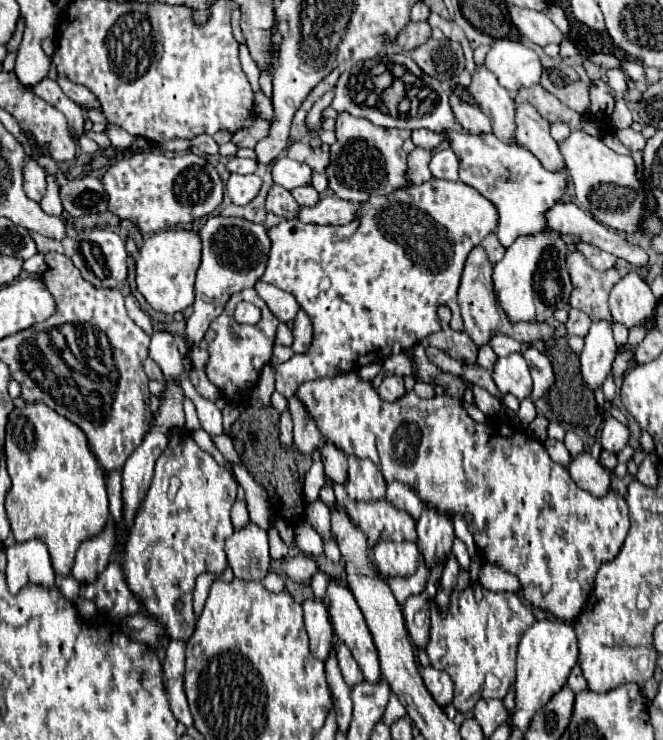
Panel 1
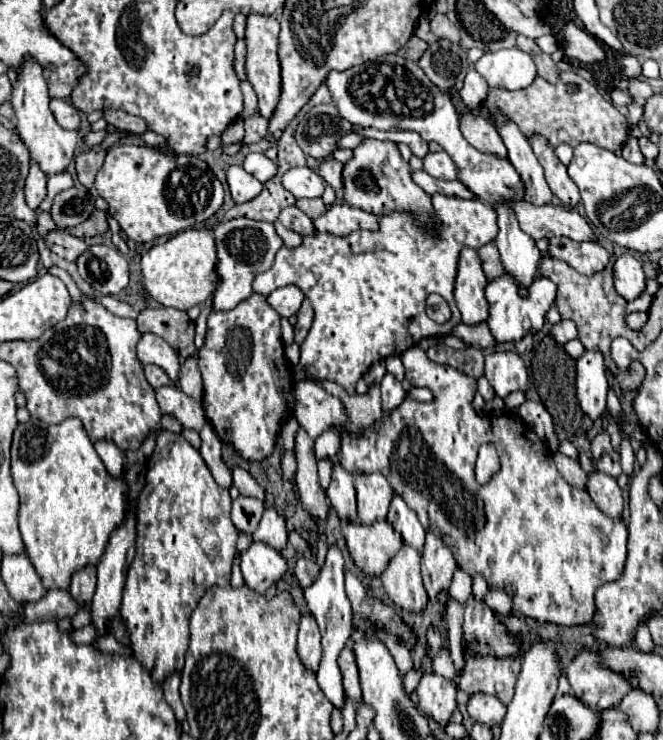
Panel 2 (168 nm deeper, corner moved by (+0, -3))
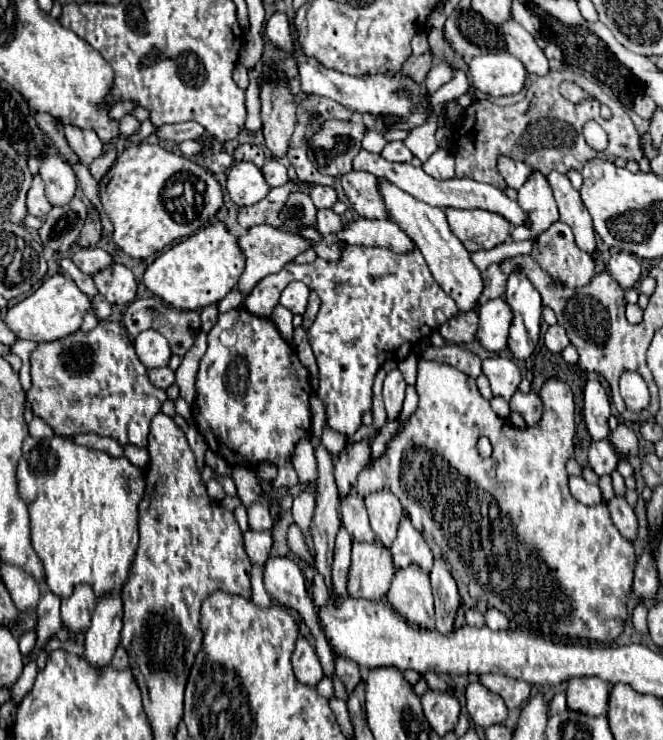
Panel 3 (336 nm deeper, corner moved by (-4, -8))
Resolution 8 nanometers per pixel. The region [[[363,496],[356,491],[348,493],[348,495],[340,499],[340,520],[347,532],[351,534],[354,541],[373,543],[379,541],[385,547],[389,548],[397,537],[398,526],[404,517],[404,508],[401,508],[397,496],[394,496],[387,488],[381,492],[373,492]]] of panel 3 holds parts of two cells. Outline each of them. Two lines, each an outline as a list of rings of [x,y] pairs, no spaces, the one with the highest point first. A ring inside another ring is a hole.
[[[385,488],[381,492],[367,494],[364,504],[376,541],[389,548],[397,537],[399,523],[405,515],[401,502]]]
[[[356,491],[340,499],[340,520],[354,541],[373,543],[376,537],[363,500],[363,496]]]

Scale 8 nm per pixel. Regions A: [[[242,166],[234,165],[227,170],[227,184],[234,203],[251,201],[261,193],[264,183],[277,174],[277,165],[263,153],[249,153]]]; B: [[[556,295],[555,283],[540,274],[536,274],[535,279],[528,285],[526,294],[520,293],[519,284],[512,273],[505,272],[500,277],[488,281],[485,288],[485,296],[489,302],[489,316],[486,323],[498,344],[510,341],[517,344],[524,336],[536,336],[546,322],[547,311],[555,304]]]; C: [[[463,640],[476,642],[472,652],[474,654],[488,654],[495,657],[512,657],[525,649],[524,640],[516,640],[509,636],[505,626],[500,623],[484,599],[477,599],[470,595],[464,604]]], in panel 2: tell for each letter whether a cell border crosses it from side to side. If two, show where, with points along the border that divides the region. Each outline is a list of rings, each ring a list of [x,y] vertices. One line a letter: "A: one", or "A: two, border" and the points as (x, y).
A: two, border (242, 165), (250, 174), (263, 183)
B: one
C: one

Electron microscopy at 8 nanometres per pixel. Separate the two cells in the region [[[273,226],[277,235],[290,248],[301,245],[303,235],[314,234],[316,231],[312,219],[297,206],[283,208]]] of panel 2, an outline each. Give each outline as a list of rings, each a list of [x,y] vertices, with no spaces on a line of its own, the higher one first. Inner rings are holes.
[[[297,206],[285,207],[279,212],[278,221],[280,221],[287,230],[294,231],[300,236],[314,234],[316,231],[312,219],[303,214]]]
[[[276,220],[273,222],[273,226],[275,227],[277,235],[281,237],[287,247],[293,248],[301,245],[302,236],[294,233],[294,231],[287,230],[280,221]]]

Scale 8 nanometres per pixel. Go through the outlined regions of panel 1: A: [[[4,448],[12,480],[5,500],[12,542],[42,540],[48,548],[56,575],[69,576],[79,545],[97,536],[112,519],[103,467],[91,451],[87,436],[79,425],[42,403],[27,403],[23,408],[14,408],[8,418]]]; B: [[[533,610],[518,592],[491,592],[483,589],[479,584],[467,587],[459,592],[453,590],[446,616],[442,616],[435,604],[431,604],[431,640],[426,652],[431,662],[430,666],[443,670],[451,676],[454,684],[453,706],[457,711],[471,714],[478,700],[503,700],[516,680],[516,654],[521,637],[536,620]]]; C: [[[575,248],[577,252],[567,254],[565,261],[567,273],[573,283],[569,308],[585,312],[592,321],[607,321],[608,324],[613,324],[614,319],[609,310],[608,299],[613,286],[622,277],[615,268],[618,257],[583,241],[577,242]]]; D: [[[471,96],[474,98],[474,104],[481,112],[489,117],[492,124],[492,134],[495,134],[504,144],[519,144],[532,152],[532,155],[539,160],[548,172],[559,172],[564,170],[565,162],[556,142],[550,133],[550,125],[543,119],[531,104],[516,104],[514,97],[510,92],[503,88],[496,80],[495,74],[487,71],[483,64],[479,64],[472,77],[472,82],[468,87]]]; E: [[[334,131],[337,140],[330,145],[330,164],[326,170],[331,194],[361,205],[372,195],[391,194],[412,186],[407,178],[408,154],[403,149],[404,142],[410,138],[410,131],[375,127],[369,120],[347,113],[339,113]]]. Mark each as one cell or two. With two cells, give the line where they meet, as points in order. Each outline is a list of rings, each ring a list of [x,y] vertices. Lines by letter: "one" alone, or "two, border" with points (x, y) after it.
A: one
B: one
C: two, border (577, 251), (596, 269), (603, 270), (614, 267)
D: two, border (516, 104), (514, 122), (516, 125), (515, 139), (517, 142)
E: one

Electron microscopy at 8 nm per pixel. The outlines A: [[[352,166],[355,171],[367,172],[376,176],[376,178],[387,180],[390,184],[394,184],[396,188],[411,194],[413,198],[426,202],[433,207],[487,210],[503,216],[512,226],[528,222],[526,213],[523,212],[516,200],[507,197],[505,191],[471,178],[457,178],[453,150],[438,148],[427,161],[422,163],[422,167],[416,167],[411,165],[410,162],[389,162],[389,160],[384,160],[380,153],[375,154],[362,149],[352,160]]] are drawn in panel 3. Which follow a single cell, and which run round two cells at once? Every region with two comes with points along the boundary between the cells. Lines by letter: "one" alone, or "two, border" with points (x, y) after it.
A: two, border (421, 169), (439, 179), (456, 177)

